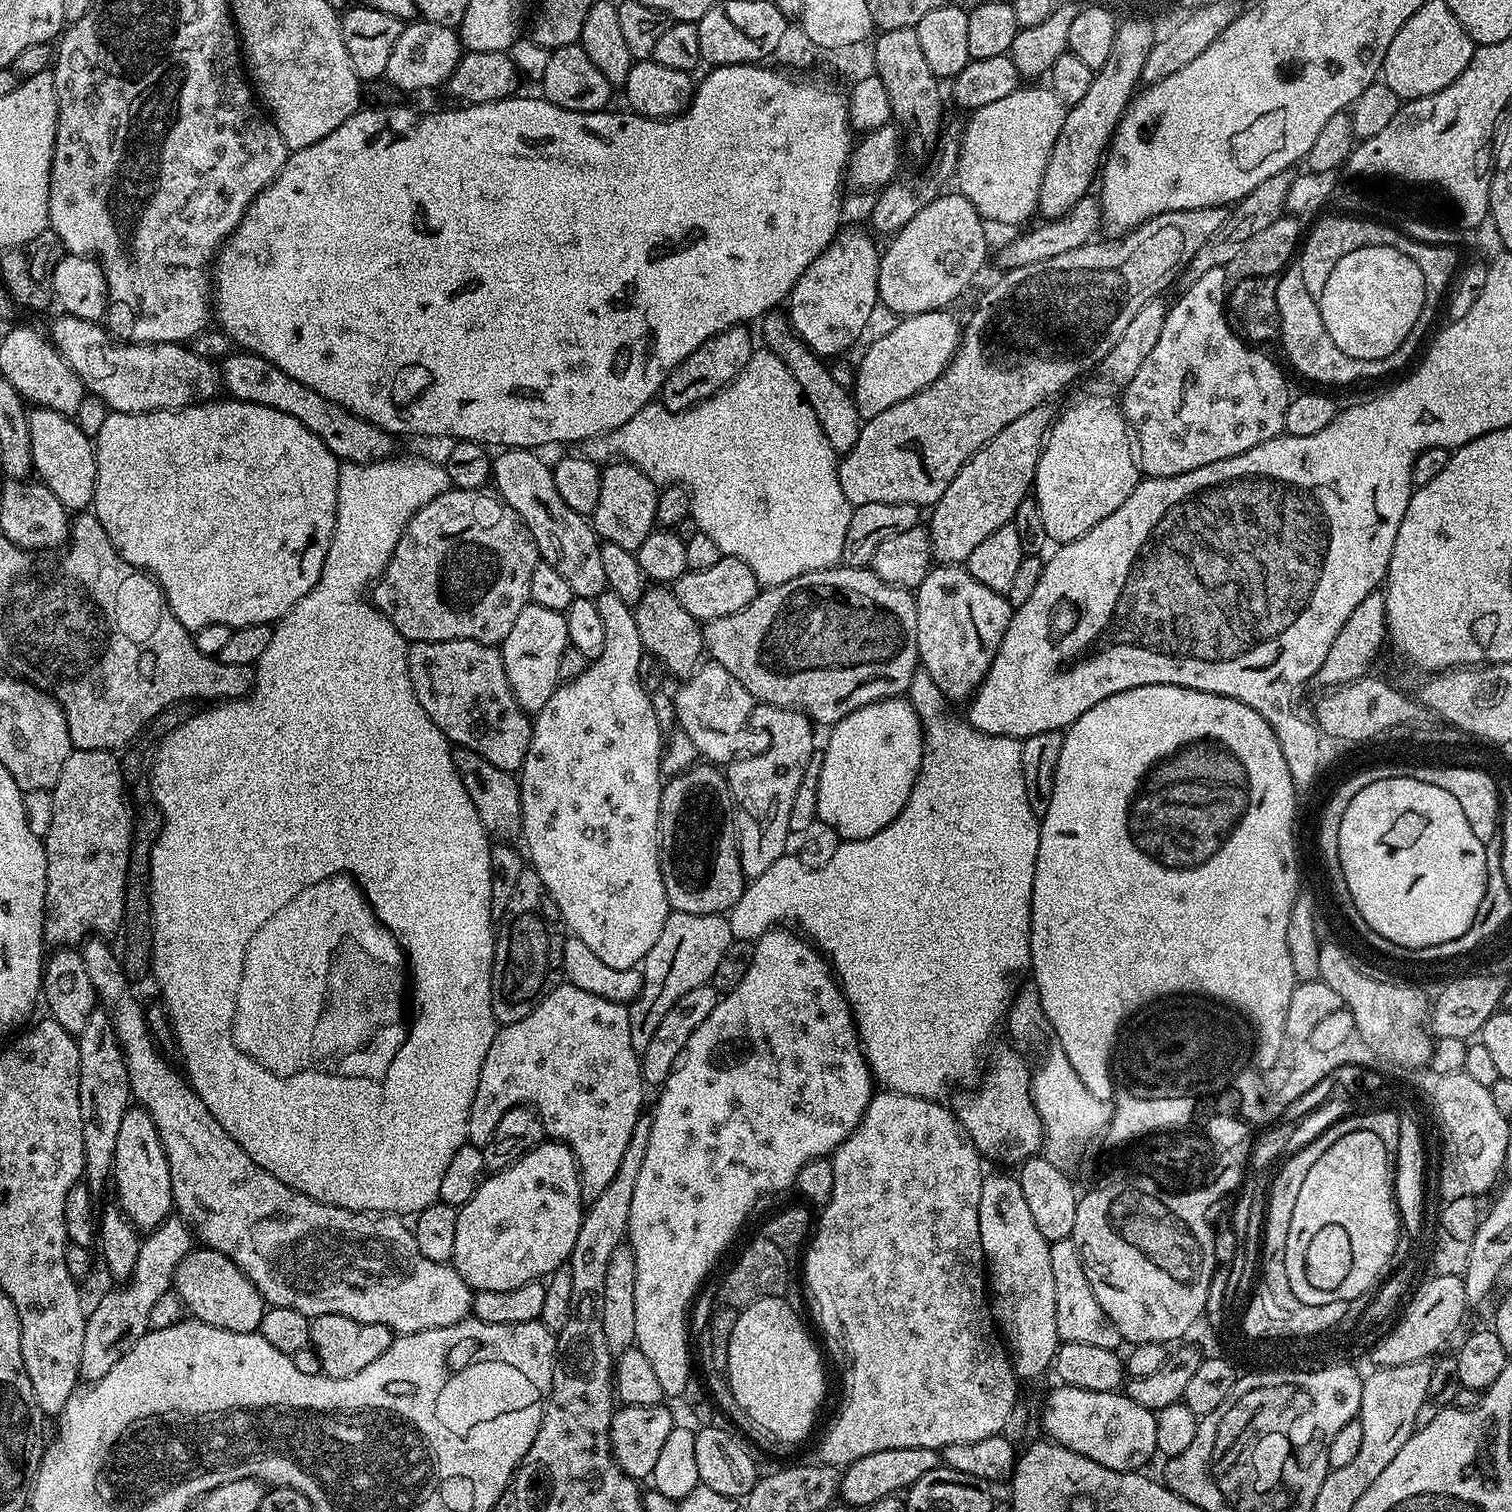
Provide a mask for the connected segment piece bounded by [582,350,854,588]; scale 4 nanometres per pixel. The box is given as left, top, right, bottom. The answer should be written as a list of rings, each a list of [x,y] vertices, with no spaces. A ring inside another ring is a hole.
[[[753,351],[750,362],[744,367],[744,371],[739,372],[735,380],[722,391],[715,392],[701,404],[695,404],[684,412],[671,412],[659,402],[647,404],[642,410],[638,410],[638,414],[634,414],[634,418],[630,418],[630,422],[622,422],[620,428],[583,441],[582,452],[589,460],[597,462],[608,462],[615,458],[617,461],[631,464],[633,468],[642,470],[642,474],[646,474],[646,478],[650,478],[657,486],[679,484],[689,489],[692,497],[690,518],[696,523],[698,531],[706,534],[706,538],[710,538],[718,545],[721,556],[733,556],[746,562],[746,566],[750,566],[750,570],[754,570],[757,585],[773,588],[782,582],[790,582],[790,578],[798,578],[807,572],[817,572],[841,563],[842,542],[846,542],[846,526],[850,526],[854,506],[848,501],[846,494],[842,494],[842,486],[836,476],[838,456],[832,451],[830,442],[826,442],[826,434],[822,434],[822,426],[818,422],[818,418],[814,418],[814,410],[808,399],[804,397],[804,391],[800,389],[787,366],[772,352]]]

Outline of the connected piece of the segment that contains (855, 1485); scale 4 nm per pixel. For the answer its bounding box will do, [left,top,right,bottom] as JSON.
[839,1448,942,1510]

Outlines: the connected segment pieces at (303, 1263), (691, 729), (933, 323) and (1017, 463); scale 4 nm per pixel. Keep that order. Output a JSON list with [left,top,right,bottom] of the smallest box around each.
[[79,938,473,1336],[674,662,754,765],[850,310,962,417],[926,404,1054,565]]

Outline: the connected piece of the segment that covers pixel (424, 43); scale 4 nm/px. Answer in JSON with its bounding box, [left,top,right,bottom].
[386,18,462,94]

